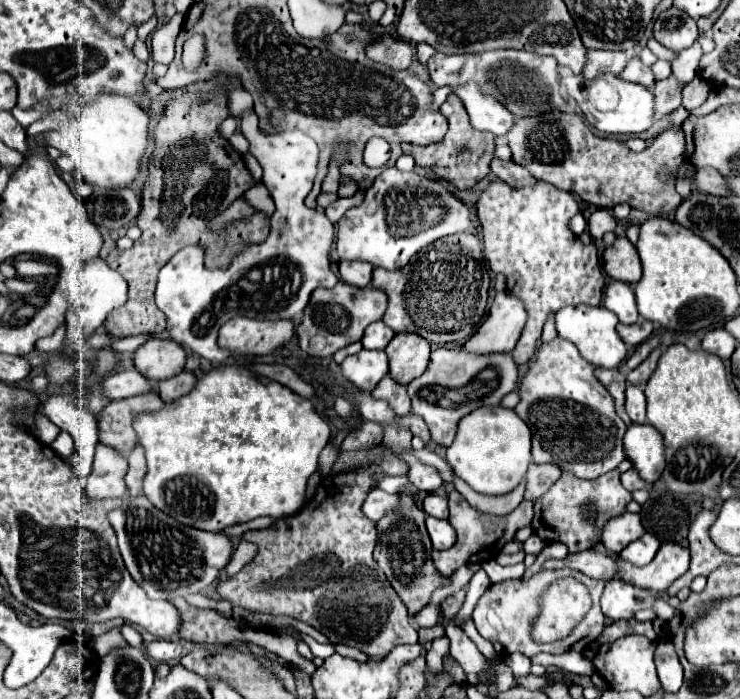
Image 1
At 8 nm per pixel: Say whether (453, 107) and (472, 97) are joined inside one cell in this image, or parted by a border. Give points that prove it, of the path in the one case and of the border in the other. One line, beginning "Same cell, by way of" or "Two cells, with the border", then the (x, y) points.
Two cells, with the border (440, 110), (447, 97), (454, 93), (463, 100), (473, 129), (480, 132), (489, 132), (496, 138)

